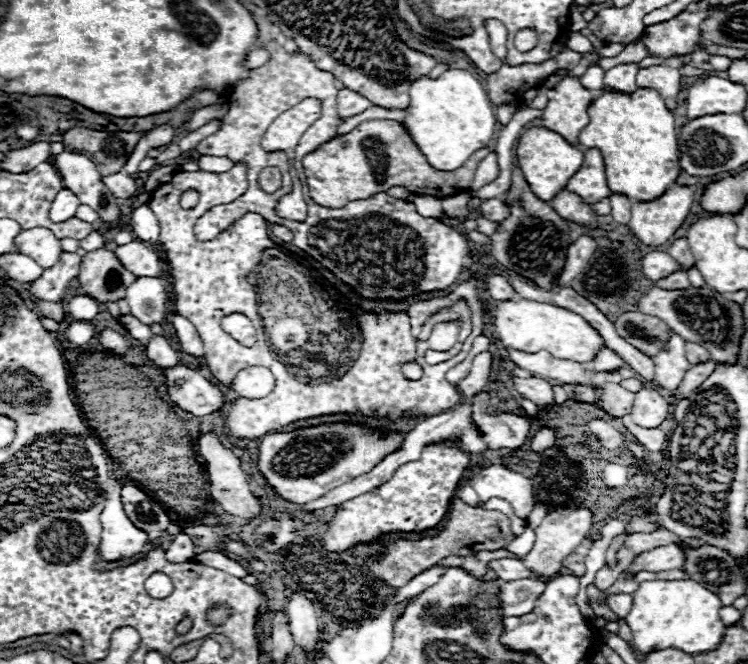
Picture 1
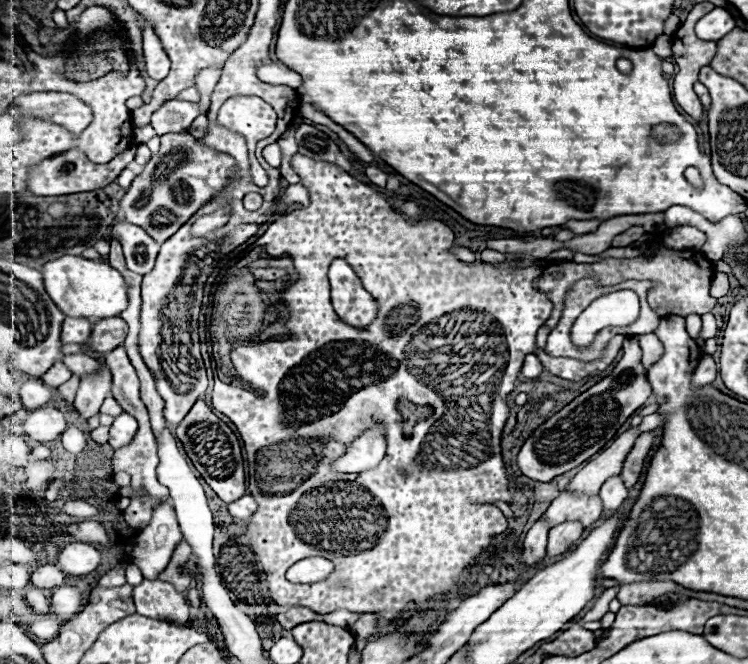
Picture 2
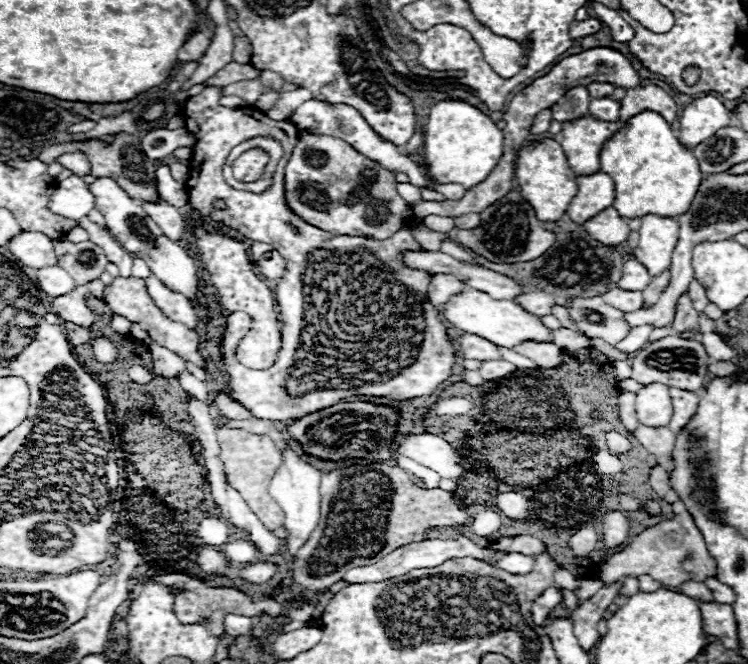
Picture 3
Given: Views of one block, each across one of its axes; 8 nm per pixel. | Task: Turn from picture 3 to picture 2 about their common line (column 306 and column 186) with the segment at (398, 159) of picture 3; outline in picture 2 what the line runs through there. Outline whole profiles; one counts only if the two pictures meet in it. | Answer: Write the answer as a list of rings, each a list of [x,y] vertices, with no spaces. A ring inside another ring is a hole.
[[[168,100],[152,114],[152,126],[158,136],[170,132],[184,132],[192,126],[192,122],[200,116],[198,102],[186,100]]]

